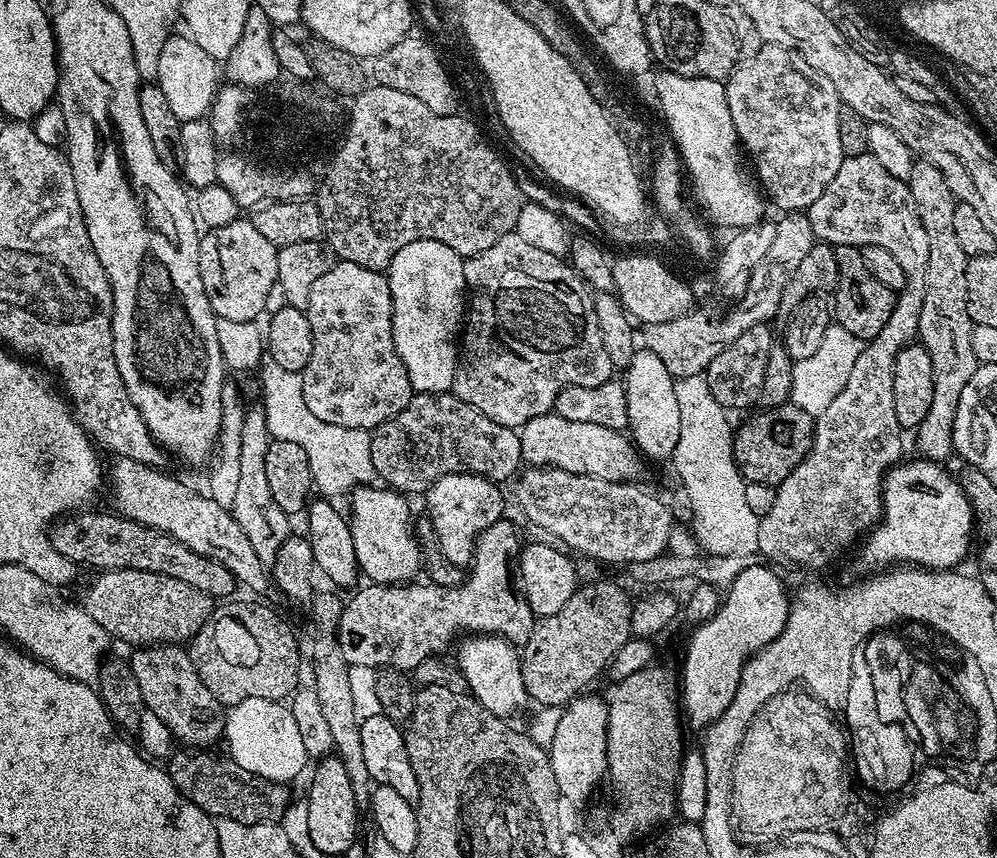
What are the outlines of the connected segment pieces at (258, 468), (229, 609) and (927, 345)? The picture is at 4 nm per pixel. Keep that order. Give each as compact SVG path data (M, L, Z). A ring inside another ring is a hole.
M249 407L245 411L242 422L238 480L230 511L232 517L238 522L238 526L242 526L246 538L250 538L250 546L254 546L254 554L258 554L258 558L266 566L271 565L282 542L286 542L286 538L290 534L290 528L288 528L290 518L282 510L282 506L278 506L278 502L274 502L274 493L270 490L266 479L266 450L269 439L268 419L263 407Z
M229 599L221 606L213 607L212 618L194 634L187 645L188 657L198 670L198 678L218 698L221 704L231 706L246 698L266 698L283 701L296 691L300 680L300 644L296 641L296 632L268 604L259 604L259 599Z
M917 159L912 165L910 174L907 178L907 186L910 190L910 198L914 198L914 210L918 210L918 218L922 218L922 230L926 230L926 239L930 246L930 258L926 262L926 278L924 279L924 297L922 298L922 314L920 315L920 331L918 333L919 343L923 344L926 354L930 354L930 367L934 376L934 399L930 402L930 410L926 410L926 418L922 418L920 425L915 428L914 436L916 436L916 448L921 457L925 460L935 460L937 462L947 461L947 456L953 455L952 431L954 430L954 414L958 414L958 398L962 398L962 390L966 386L966 382L970 382L970 378L976 373L978 367L977 360L974 356L974 349L971 346L971 332L973 327L972 319L968 313L968 299L966 298L966 266L970 257L962 250L962 246L958 243L958 238L954 231L954 210L958 203L955 196L952 195L950 186L946 186L946 178L942 178L942 170L938 170L938 166L934 166L928 160Z

